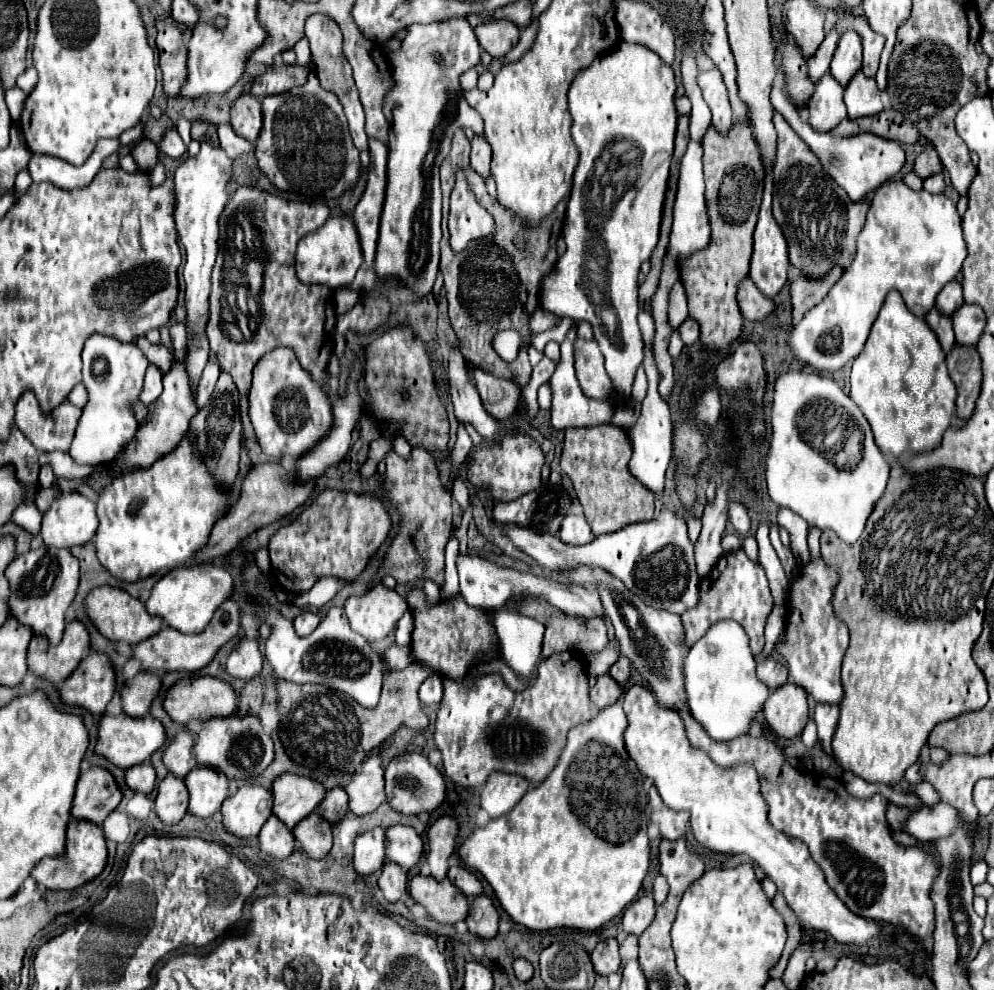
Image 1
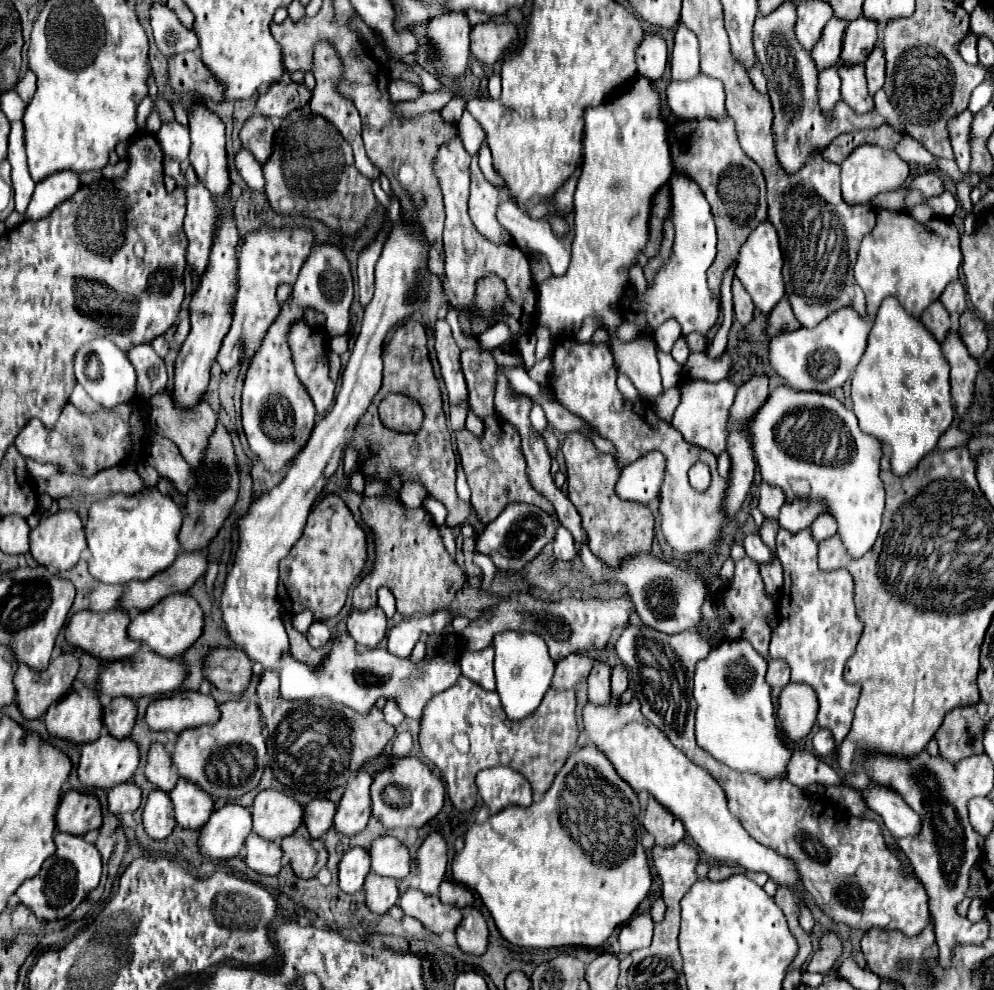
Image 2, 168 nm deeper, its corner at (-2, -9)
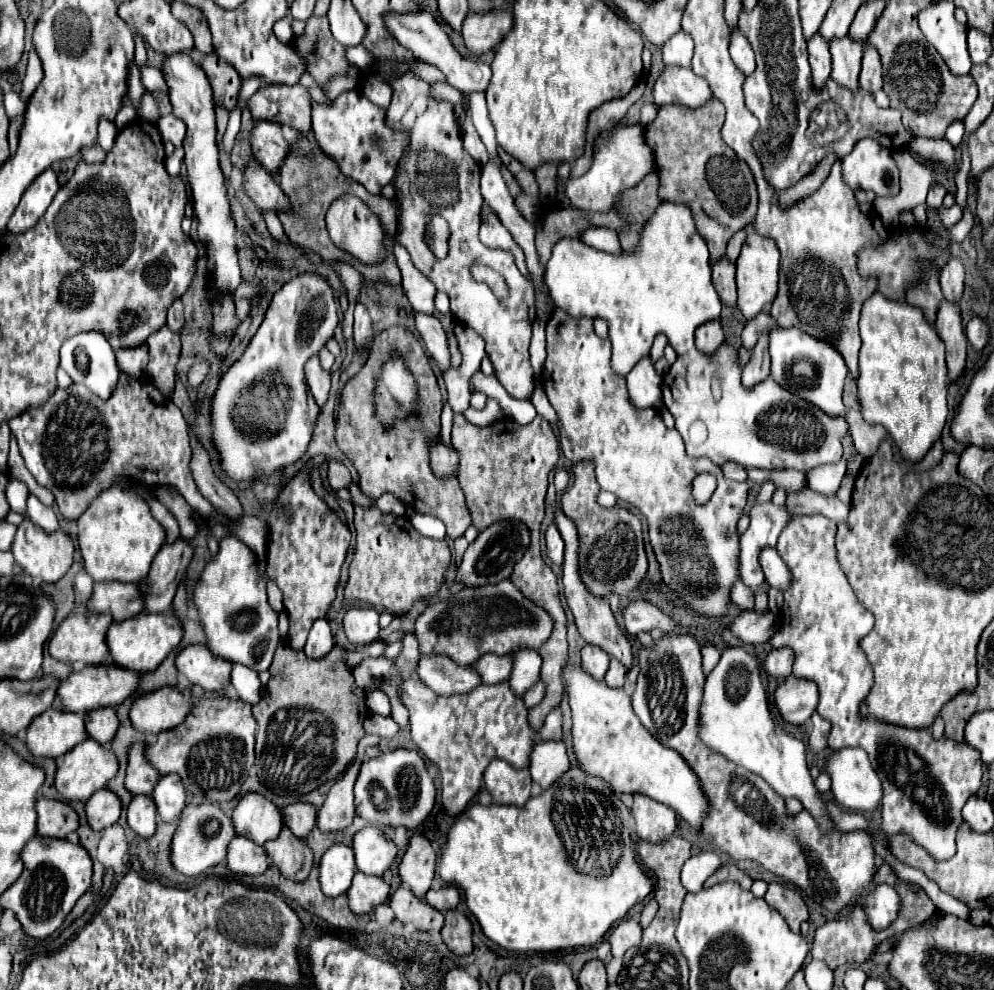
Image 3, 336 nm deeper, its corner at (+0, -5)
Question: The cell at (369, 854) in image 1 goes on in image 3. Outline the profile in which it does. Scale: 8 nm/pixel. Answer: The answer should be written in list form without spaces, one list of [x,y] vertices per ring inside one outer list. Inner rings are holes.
[[[334,844],[320,860],[322,892],[330,898],[346,894],[356,874],[354,850],[344,844]]]

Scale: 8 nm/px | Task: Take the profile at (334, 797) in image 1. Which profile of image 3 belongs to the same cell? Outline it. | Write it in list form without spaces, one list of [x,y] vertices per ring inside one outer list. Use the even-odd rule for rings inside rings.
[[[296,802],[286,806],[284,810],[284,824],[294,832],[298,838],[306,838],[310,830],[316,826],[316,816],[318,808],[308,802]]]

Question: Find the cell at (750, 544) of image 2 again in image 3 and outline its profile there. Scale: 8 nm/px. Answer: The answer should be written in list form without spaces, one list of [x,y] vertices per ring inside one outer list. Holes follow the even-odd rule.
[[[770,546],[762,548],[760,554],[758,554],[758,558],[760,558],[762,572],[764,572],[764,576],[766,576],[766,582],[768,582],[772,588],[784,592],[786,586],[790,584],[790,570],[786,568],[786,564],[782,562],[782,558],[778,556],[776,548],[770,548]]]

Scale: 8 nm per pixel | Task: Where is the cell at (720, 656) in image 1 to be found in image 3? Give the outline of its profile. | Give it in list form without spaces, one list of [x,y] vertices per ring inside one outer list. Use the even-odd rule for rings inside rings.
[[[730,646],[722,652],[716,668],[706,676],[704,696],[698,718],[698,738],[714,752],[726,756],[734,764],[766,780],[782,798],[798,798],[804,808],[822,824],[822,828],[834,828],[826,816],[826,802],[818,796],[812,776],[806,766],[806,748],[794,736],[778,732],[770,716],[766,684],[760,674],[760,660],[756,654],[742,646]],[[728,676],[746,676],[740,686],[732,686]]]

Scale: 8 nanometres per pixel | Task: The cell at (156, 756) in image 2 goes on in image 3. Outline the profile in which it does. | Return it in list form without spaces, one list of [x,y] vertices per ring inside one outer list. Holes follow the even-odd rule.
[[[136,742],[130,748],[126,782],[124,784],[132,794],[152,794],[154,786],[158,784],[160,772],[154,766],[150,766],[144,748],[146,748],[144,742]]]

